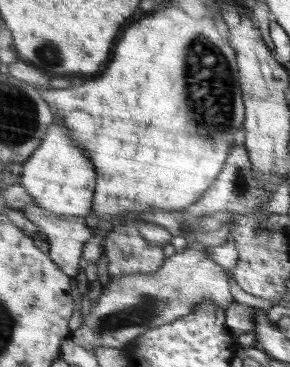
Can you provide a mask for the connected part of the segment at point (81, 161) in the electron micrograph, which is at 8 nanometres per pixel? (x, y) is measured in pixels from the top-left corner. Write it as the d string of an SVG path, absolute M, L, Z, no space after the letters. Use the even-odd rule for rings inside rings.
M53 117L53 123L42 139L40 147L23 164L20 184L34 199L35 206L51 213L85 217L91 213L92 203L95 201L93 191L95 191L97 173L91 161L85 157L85 151L73 145L65 131L69 130L61 119Z

